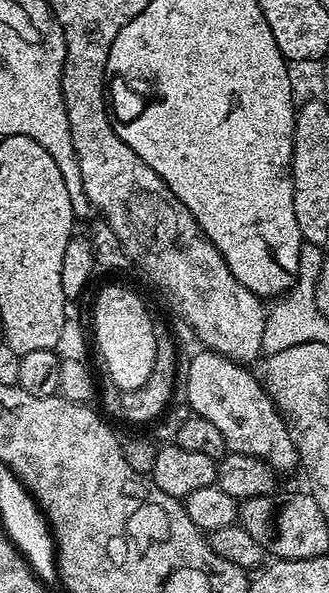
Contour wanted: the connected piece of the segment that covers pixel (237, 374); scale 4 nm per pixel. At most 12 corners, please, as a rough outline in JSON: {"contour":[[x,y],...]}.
{"contour":[[199,350],[187,404],[277,474],[299,455],[250,367]]}

